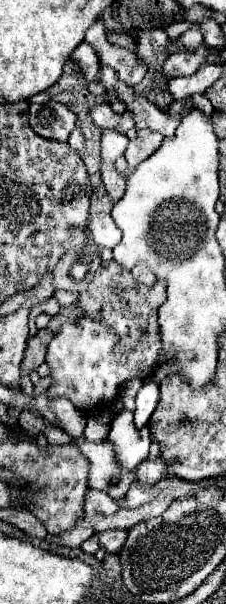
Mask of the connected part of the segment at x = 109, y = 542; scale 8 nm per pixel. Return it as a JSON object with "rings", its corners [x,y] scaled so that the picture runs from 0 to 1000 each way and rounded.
{"rings":[[[465,877],[420,887],[429,887],[447,907],[465,907],[482,917],[509,917],[509,914],[527,914],[527,907],[544,904],[544,897],[562,891],[562,877]]]}

